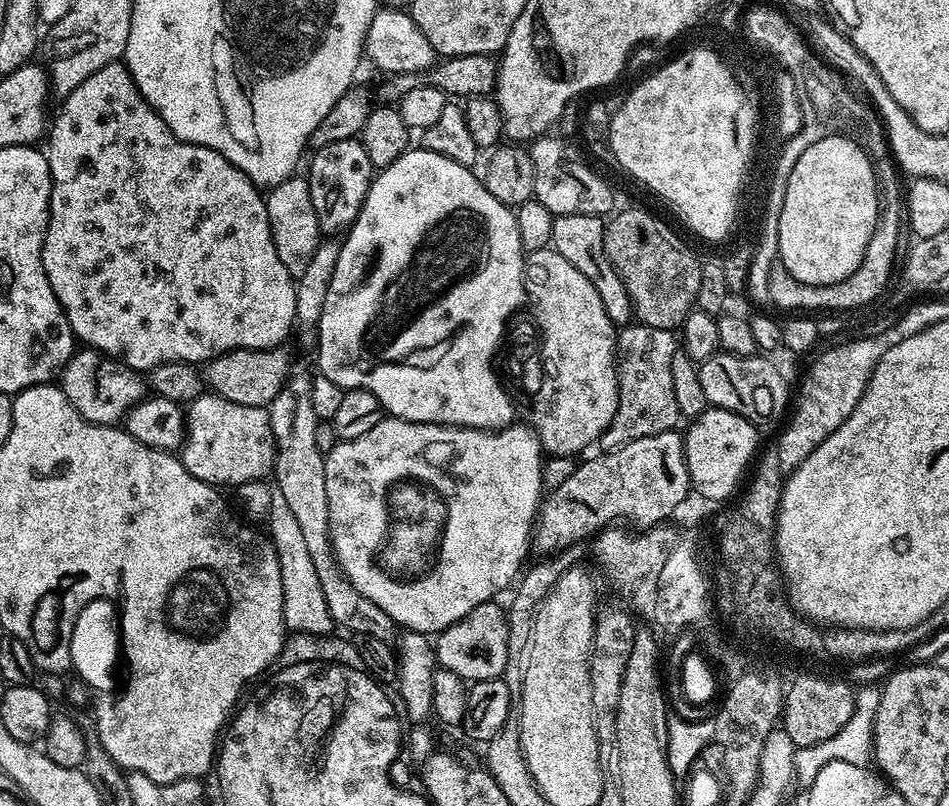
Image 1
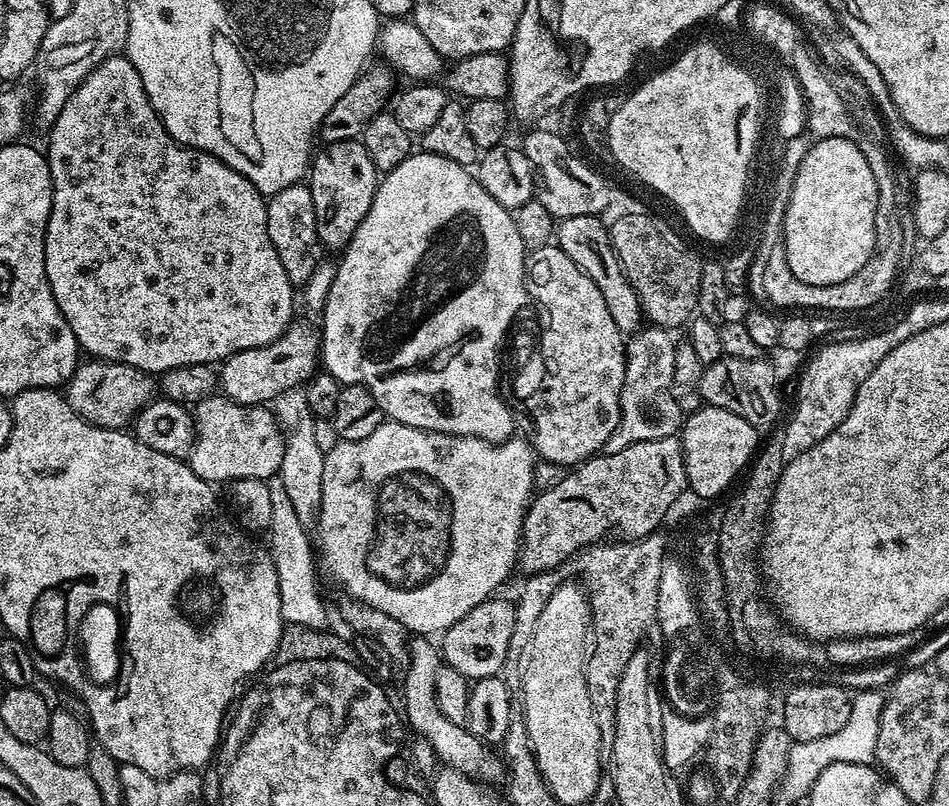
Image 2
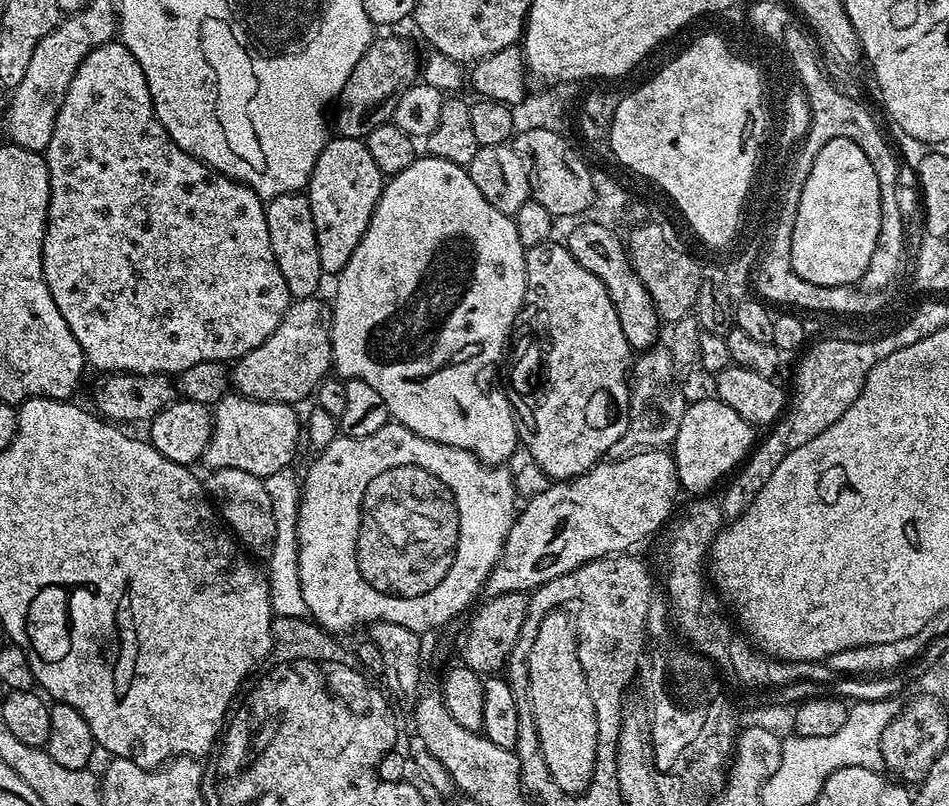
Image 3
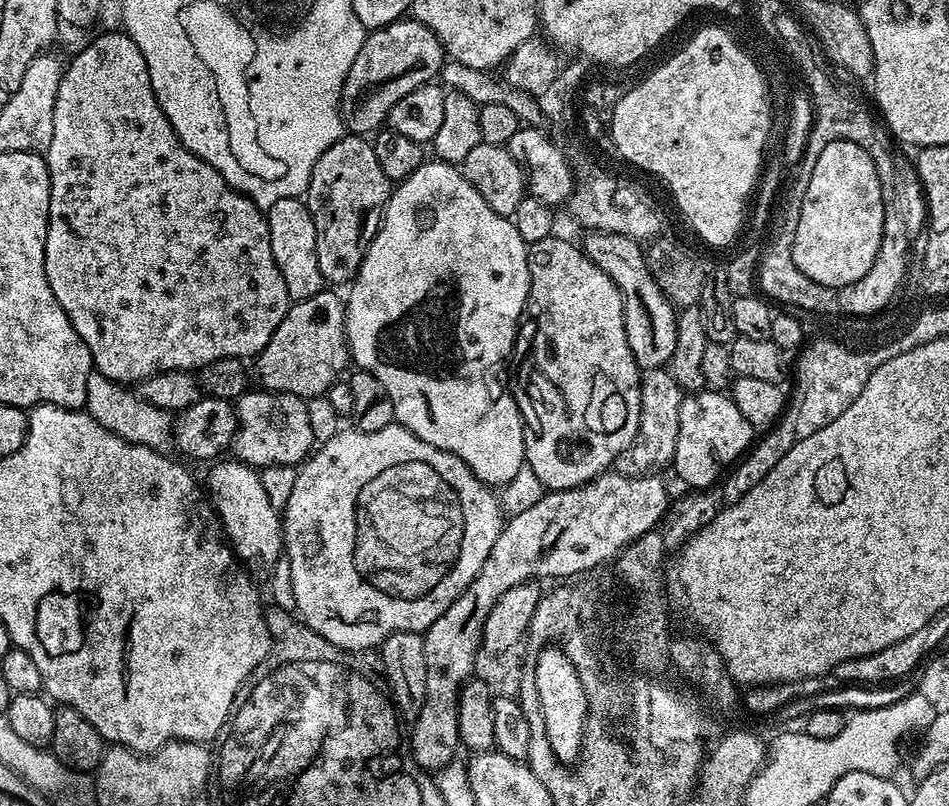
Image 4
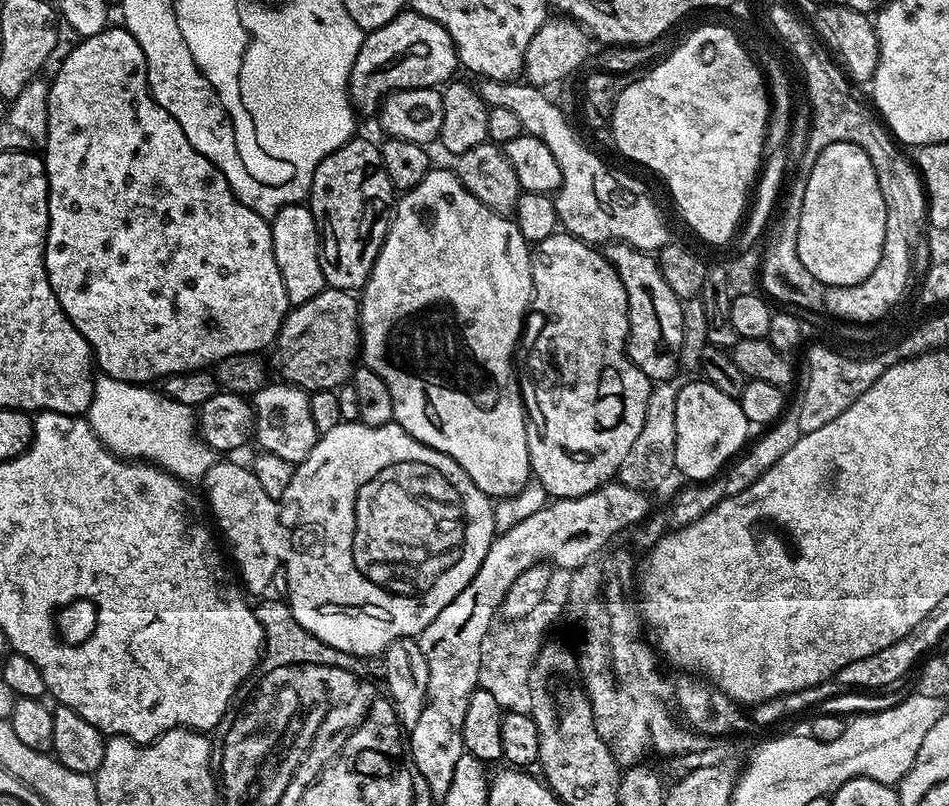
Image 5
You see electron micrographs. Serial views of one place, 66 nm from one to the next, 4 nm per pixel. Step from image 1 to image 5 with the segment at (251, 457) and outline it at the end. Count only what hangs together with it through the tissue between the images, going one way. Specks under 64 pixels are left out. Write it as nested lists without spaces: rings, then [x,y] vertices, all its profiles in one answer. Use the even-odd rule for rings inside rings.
[[[283,382],[265,383],[263,388],[251,397],[250,403],[254,413],[254,440],[260,443],[263,451],[286,458],[293,466],[301,464],[314,450],[318,433],[314,418],[310,415],[310,395],[304,389]]]

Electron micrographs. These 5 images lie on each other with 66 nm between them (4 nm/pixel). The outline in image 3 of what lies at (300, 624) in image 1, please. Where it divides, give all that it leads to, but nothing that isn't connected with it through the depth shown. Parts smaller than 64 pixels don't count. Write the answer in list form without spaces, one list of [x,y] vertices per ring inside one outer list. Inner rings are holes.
[[[286,467],[274,470],[274,474],[263,477],[274,514],[274,538],[266,556],[266,575],[273,613],[282,618],[305,618],[308,616],[308,607],[306,598],[302,598],[302,578],[299,577],[298,568],[298,510],[302,484],[292,471],[291,467]]]

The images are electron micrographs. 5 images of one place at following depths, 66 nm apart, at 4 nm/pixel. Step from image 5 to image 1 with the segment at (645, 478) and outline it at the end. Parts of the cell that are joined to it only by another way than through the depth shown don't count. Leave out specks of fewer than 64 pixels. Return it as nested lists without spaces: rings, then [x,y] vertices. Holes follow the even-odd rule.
[[[629,322],[619,329],[616,337],[616,385],[618,386],[618,410],[608,429],[601,434],[599,447],[604,450],[621,448],[623,444],[638,438],[650,438],[654,434],[671,432],[682,420],[678,402],[674,402],[674,378],[670,378],[670,366],[678,350],[678,340],[667,328],[651,328],[639,322]]]

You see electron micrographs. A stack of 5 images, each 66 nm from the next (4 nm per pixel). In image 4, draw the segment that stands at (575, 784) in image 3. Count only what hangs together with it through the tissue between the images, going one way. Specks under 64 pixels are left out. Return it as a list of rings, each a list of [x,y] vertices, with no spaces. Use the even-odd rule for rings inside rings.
[[[547,646],[539,649],[536,656],[535,681],[538,684],[539,701],[550,745],[553,746],[554,754],[561,762],[569,766],[575,765],[580,758],[585,724],[590,711],[586,690],[583,689],[583,684],[579,680],[578,670],[560,646]]]

